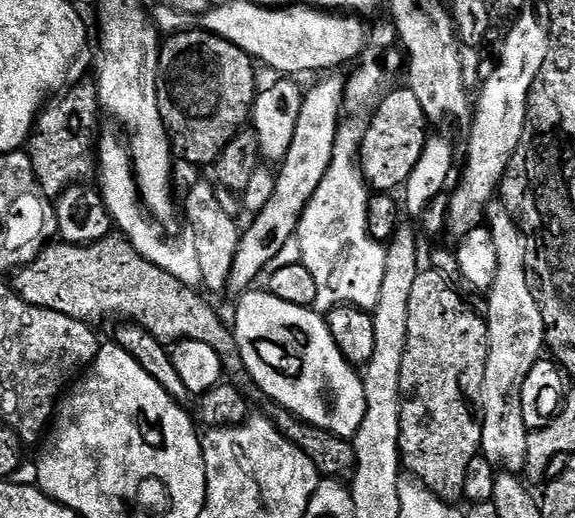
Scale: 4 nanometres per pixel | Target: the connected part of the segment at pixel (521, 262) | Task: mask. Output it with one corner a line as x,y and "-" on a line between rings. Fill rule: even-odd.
495,202
489,208
489,227
491,237
495,243
498,254
499,266
497,278
493,282
487,300
487,369
485,370
485,382
483,383
483,395
481,397
481,415
483,418
483,446
482,455
496,465
502,466
511,473
522,473
525,466
525,454
529,450
529,429
525,426
525,418
521,414
521,394
525,378
536,362
545,352
545,337
547,327
541,318
541,310
533,298
533,290
529,286
527,277
527,237
523,235
523,229
517,221
507,213
502,203

